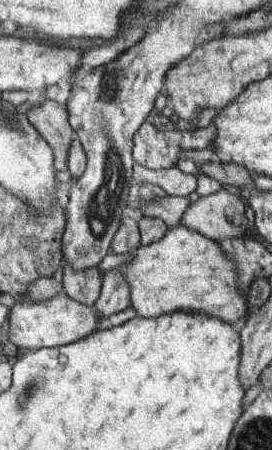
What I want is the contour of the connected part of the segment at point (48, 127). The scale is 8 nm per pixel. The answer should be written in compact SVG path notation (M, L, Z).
M46 99L40 106L28 109L24 117L48 141L50 149L54 151L56 170L67 170L68 150L72 145L72 133L76 130L71 123L68 106Z

